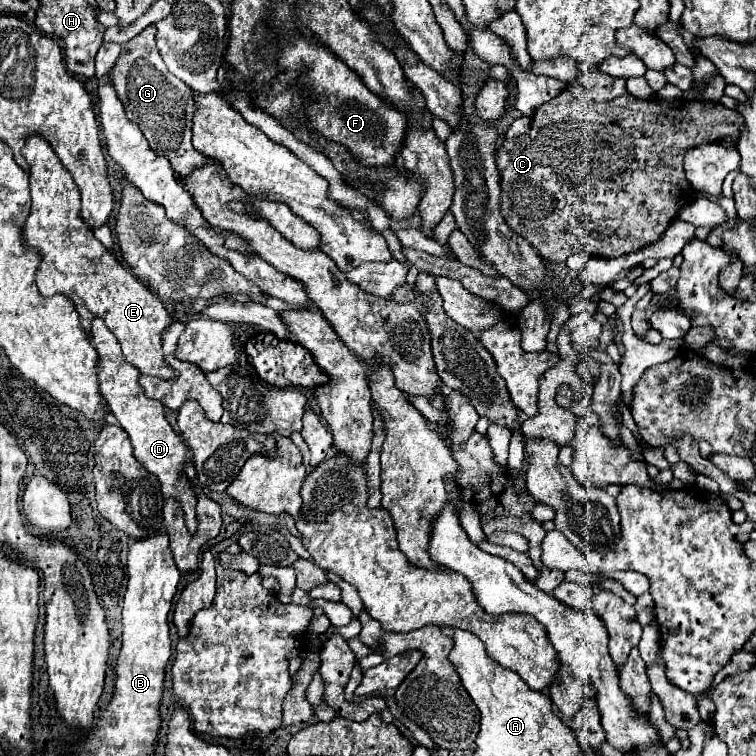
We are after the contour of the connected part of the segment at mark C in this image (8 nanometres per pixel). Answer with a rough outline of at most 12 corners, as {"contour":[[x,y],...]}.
{"contour":[[580,85],[496,151],[544,259],[622,257],[696,199],[684,153],[742,117]]}

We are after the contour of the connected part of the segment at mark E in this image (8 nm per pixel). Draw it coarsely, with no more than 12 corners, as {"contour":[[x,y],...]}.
{"contour":[[44,137],[22,147],[40,295],[100,317],[128,363],[174,379],[162,301],[80,219],[78,187]]}

